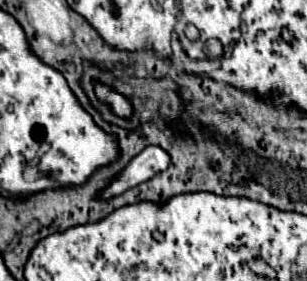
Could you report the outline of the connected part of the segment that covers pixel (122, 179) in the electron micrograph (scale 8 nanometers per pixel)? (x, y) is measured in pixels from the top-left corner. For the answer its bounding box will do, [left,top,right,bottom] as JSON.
[100,146,170,198]

